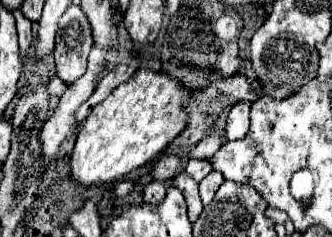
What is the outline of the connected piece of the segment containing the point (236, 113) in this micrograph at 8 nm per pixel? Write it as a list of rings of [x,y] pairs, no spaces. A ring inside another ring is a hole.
[[[241,102],[229,110],[227,124],[225,124],[227,140],[241,140],[241,136],[245,136],[249,132],[249,108],[251,108],[251,104]]]

